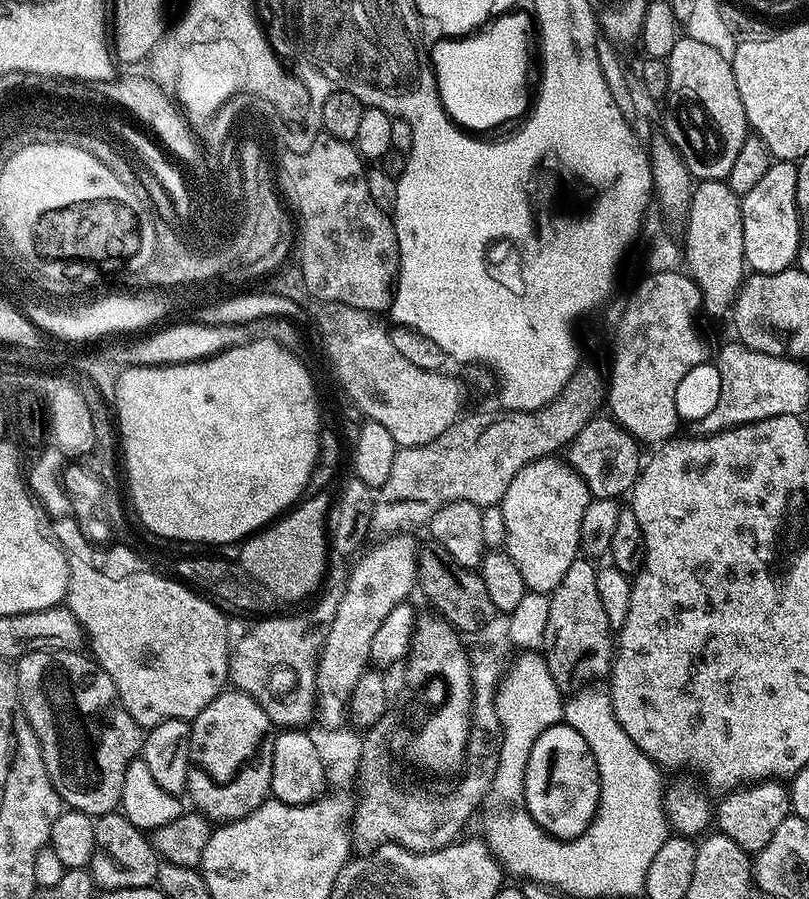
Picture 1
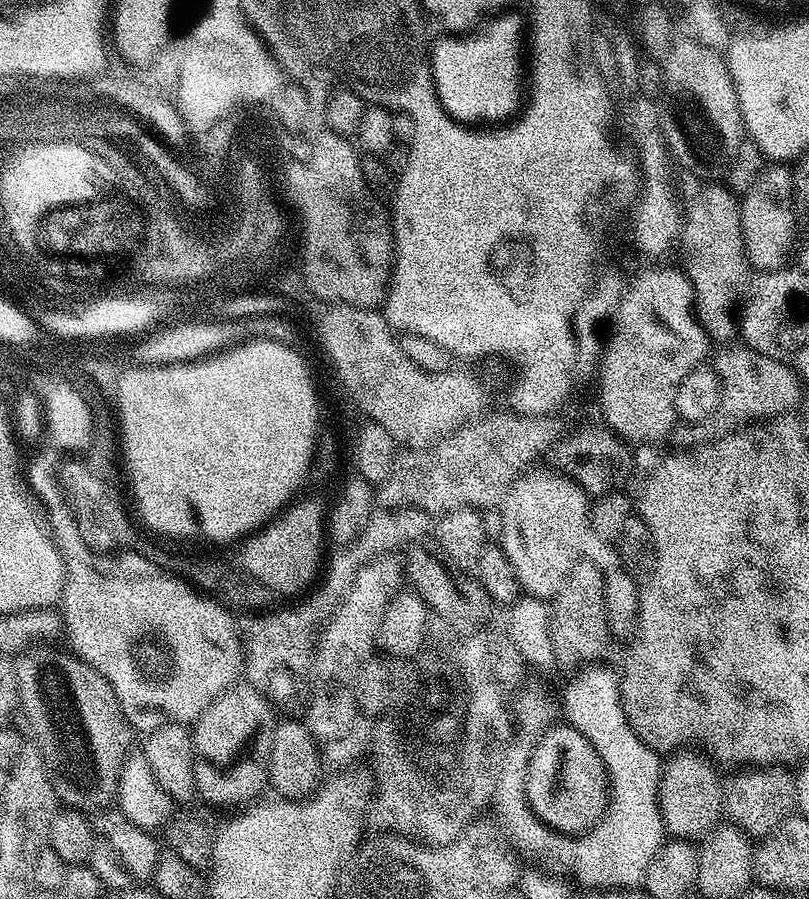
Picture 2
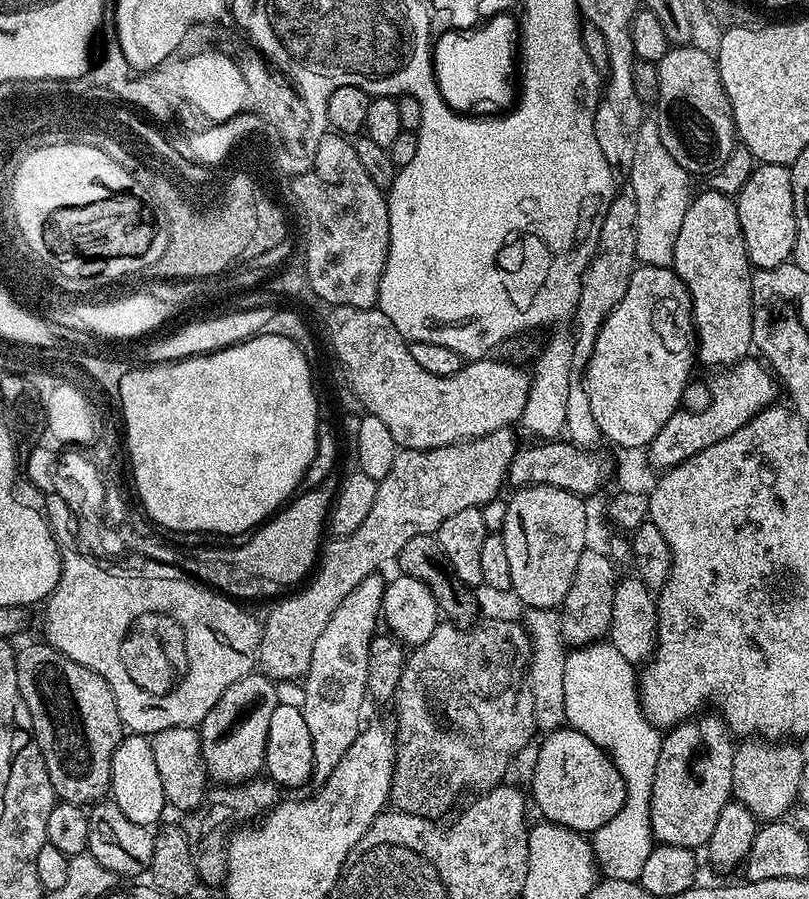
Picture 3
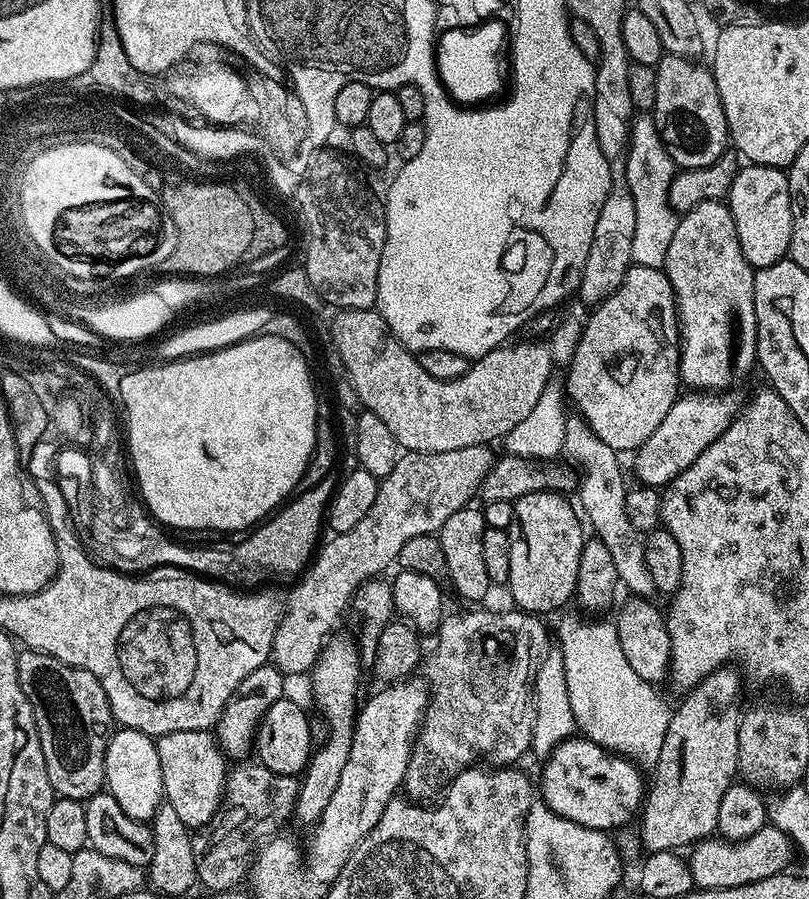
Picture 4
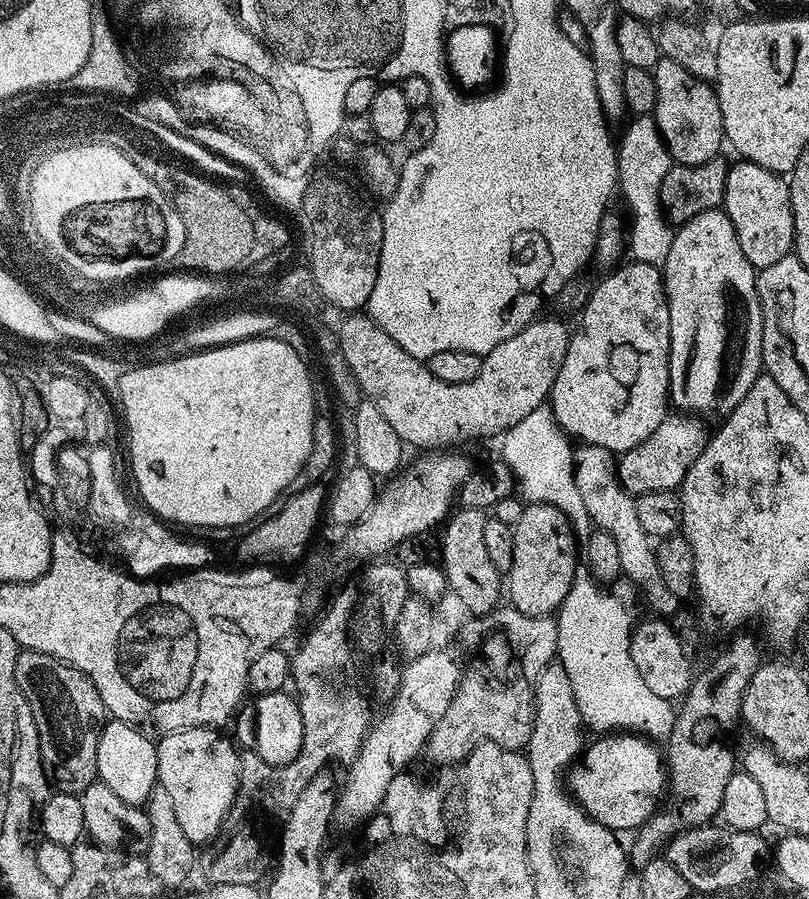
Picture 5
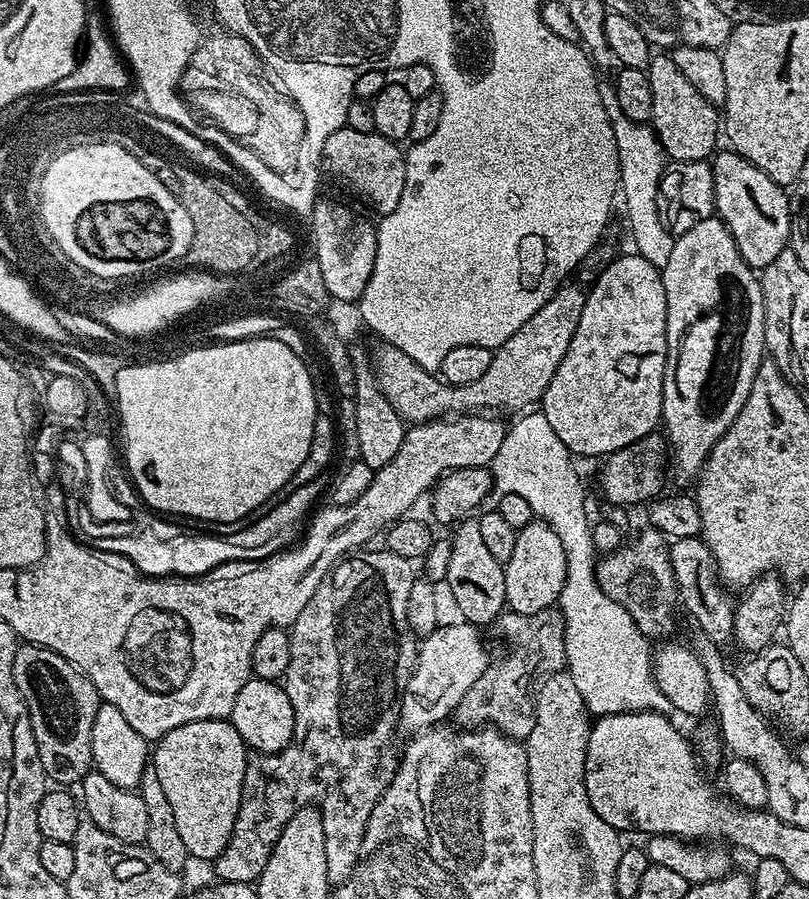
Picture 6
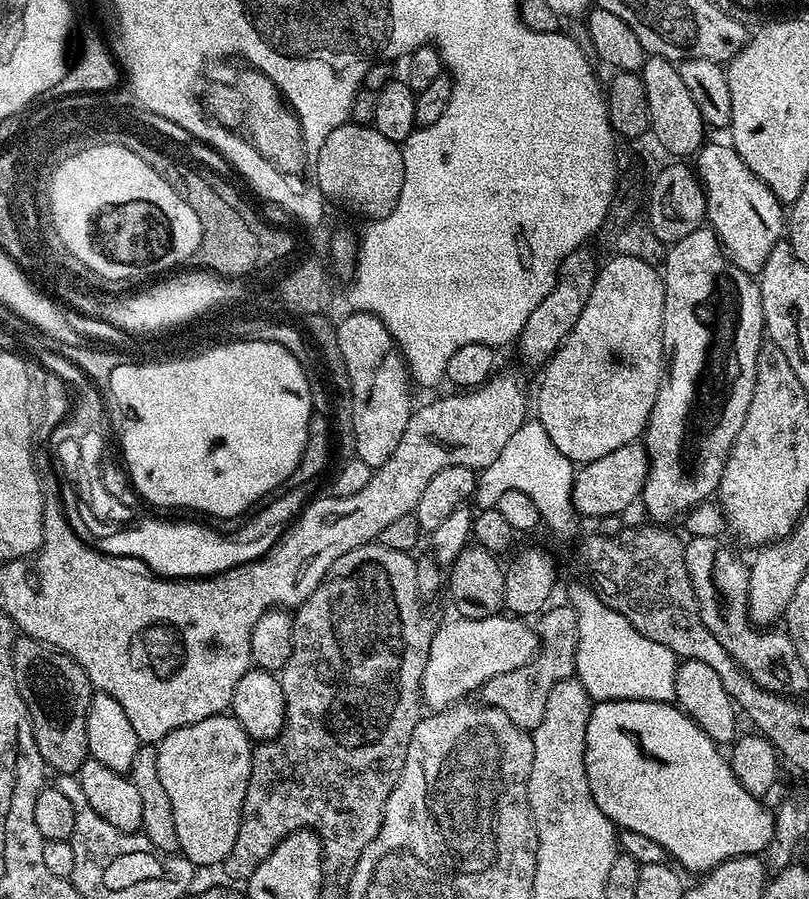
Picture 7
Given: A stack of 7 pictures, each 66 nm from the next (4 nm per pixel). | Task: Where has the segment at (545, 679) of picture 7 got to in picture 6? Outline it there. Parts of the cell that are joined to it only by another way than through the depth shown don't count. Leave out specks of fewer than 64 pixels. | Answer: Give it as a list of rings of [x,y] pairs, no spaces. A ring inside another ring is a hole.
[[[556,606],[536,614],[518,614],[505,610],[498,617],[499,624],[501,634],[512,643],[512,649],[501,660],[493,659],[481,677],[470,686],[456,708],[454,720],[464,730],[491,725],[513,740],[524,742],[527,741],[530,730],[534,730],[534,685],[538,678],[546,677],[552,672],[565,671],[566,668],[564,615]]]

